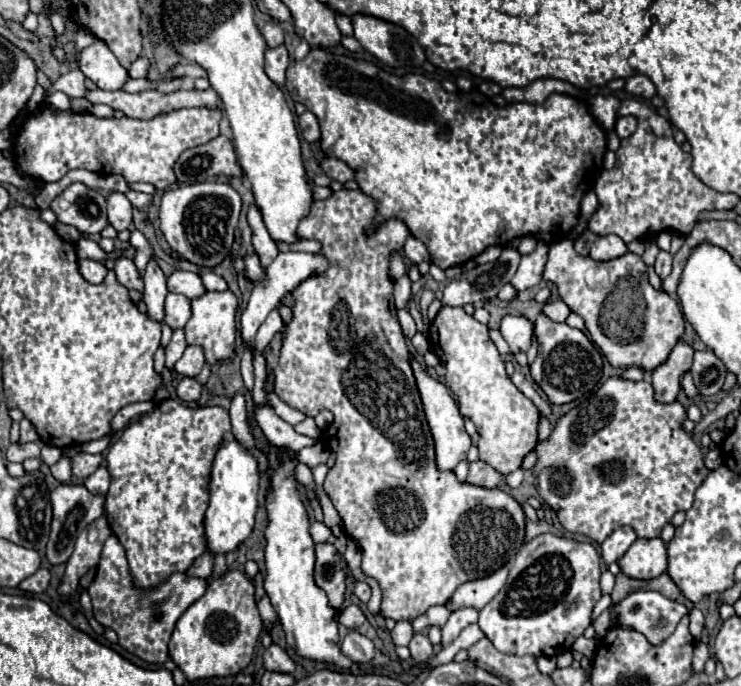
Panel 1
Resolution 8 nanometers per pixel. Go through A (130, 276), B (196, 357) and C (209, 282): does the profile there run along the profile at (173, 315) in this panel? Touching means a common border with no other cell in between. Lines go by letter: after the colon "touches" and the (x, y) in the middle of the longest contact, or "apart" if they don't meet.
A: apart
B: apart
C: apart

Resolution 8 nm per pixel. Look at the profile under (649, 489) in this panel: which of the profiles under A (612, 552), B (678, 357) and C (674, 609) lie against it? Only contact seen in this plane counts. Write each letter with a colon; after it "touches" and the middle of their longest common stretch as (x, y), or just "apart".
A: touches (620, 527)
B: touches (656, 397)
C: apart

